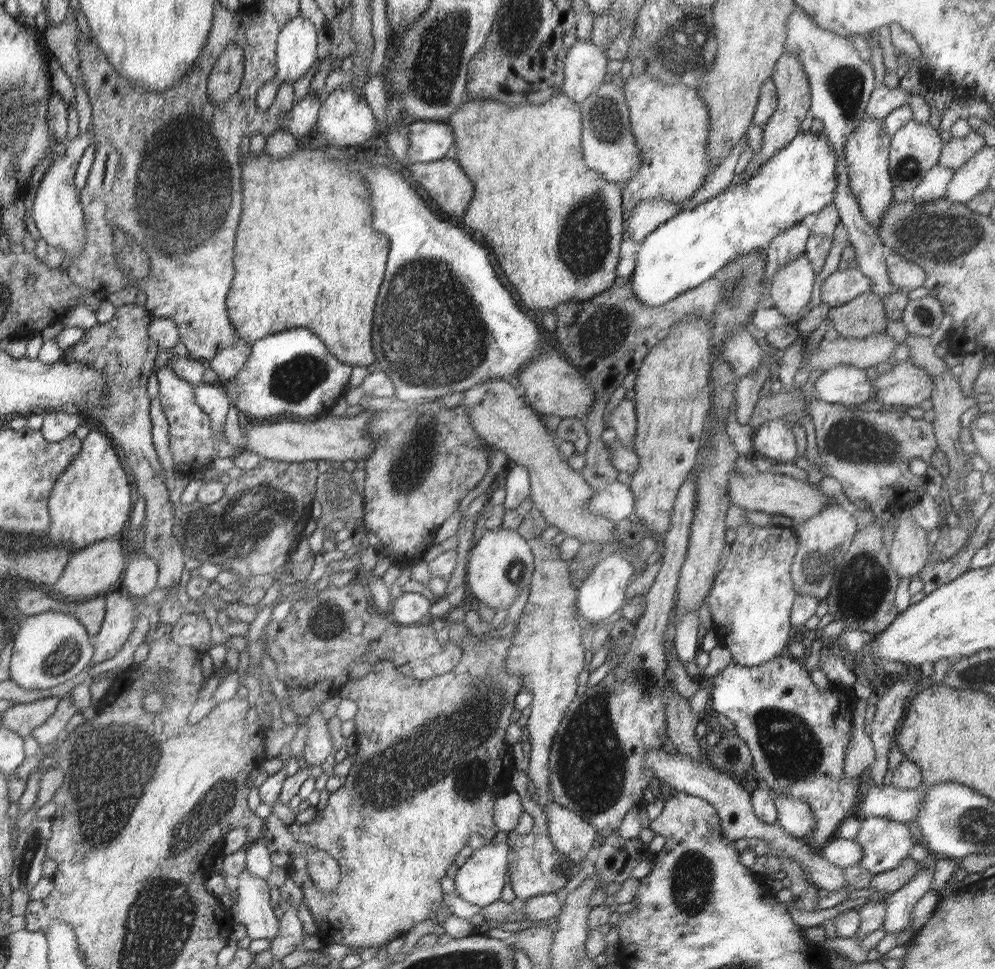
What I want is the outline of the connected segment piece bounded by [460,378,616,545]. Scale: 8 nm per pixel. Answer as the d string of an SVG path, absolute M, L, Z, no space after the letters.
M491 378L475 384L463 393L460 405L467 408L475 431L488 445L502 450L507 458L528 469L531 487L529 496L534 501L533 507L540 511L548 526L555 526L568 537L576 538L581 545L606 545L612 541L616 522L604 516L592 516L586 510L595 491L584 481L581 471L572 470L567 459L561 455L555 433L545 427L543 415L527 403L520 388L514 387L506 379Z

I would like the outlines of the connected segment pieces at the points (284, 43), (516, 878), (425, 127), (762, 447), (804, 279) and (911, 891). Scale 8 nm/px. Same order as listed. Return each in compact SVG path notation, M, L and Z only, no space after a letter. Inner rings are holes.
M301 15L286 21L276 44L276 78L290 83L302 78L319 60L317 48L317 30L312 21Z
M528 796L522 798L523 810L528 812L534 820L533 829L525 835L517 835L512 831L508 838L511 848L511 861L507 870L514 894L520 900L526 900L541 894L552 894L564 887L570 879L570 871L574 863L563 857L563 854L552 844L547 820L543 808ZM536 810L536 812L530 812Z
M411 120L408 125L408 156L411 164L442 160L450 147L455 145L452 127L447 122Z
M778 418L756 428L752 444L758 456L766 456L773 463L794 462L797 454L794 437L790 425Z
M806 254L781 266L774 274L769 298L776 310L789 320L789 324L797 325L799 320L808 314L807 306L816 276Z
M928 853L912 880L885 900L887 911L882 927L886 933L907 932L911 928L912 909L933 888L933 874L938 858L935 853Z

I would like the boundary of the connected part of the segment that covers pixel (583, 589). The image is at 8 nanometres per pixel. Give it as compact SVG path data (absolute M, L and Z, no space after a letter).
M613 553L596 564L592 573L582 581L582 584L577 588L577 609L584 619L590 621L590 627L600 626L603 620L612 616L616 610L622 607L626 588L634 579L635 570L632 563L624 560L622 555Z

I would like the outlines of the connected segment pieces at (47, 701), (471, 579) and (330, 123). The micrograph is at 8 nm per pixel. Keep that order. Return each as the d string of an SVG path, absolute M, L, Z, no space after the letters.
M60 695L42 698L31 703L14 703L1 714L2 728L18 736L31 735L48 720L58 708Z
M502 526L484 532L478 543L471 546L470 558L466 567L465 580L470 592L488 608L510 607L522 594L524 588L531 585L534 573L534 556L529 542L515 530L505 530Z
M338 87L332 93L326 93L322 98L320 110L316 132L325 139L328 146L338 149L352 146L352 144L362 144L376 130L376 118L370 106L366 104L364 98L360 98L358 93L348 87Z

